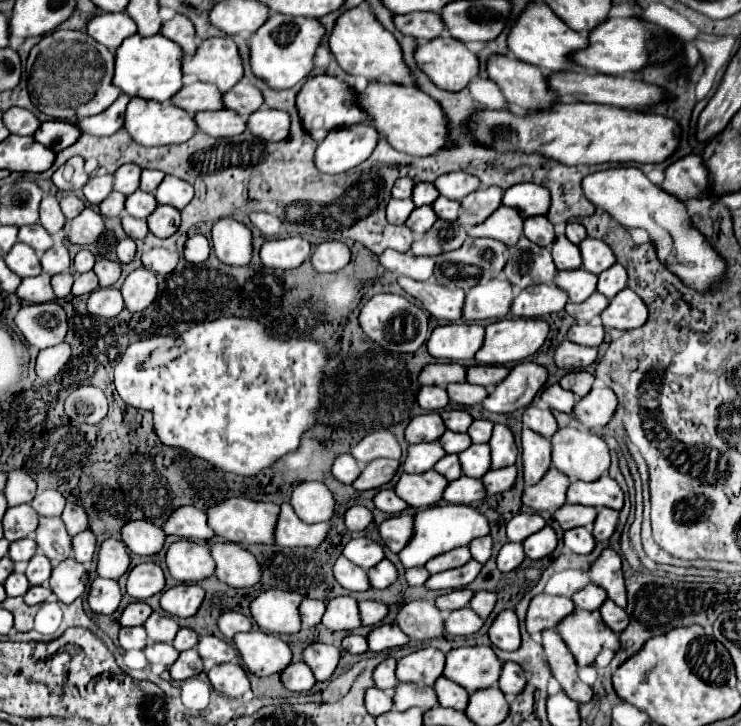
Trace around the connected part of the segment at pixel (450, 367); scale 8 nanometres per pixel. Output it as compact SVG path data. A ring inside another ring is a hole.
M438 362L438 364L428 364L420 370L418 382L424 384L434 384L434 386L446 386L450 382L464 382L464 366L458 362Z

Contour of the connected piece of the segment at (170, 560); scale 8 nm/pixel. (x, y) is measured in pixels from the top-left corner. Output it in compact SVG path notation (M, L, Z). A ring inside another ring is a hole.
M176 540L168 546L166 566L178 582L200 582L214 574L214 560L208 546L192 540Z

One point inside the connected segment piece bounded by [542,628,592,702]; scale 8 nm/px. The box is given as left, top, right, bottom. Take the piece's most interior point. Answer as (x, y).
(560, 659)

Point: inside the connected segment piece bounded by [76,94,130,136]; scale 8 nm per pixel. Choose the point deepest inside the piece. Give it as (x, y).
(106, 123)

